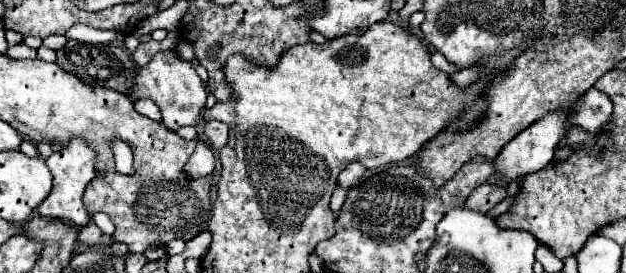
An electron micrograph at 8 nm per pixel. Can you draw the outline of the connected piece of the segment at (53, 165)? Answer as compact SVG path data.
M73 138L73 140L69 140L69 144L65 148L53 152L45 162L47 162L47 166L51 170L51 174L53 174L53 190L39 204L37 212L41 216L47 216L47 218L63 218L63 220L71 220L77 226L87 226L89 214L87 214L85 204L83 204L83 192L85 192L85 186L97 174L97 170L95 170L97 156L95 156L93 148L89 148L89 142L87 140Z

